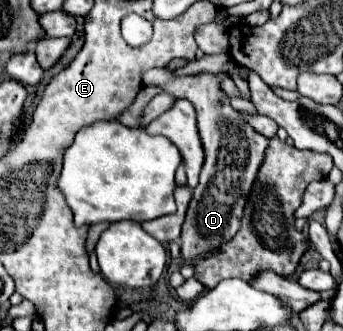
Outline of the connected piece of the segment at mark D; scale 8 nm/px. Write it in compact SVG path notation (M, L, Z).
M147 70L143 74L145 86L161 88L171 92L177 98L187 98L197 110L197 126L201 142L205 148L205 164L197 188L187 210L187 218L181 230L181 256L187 262L195 262L207 254L219 250L241 226L245 204L255 184L259 166L263 164L263 152L267 152L269 140L257 134L239 114L229 106L227 96L221 92L215 74L201 72L199 76L181 76L177 78L173 70Z

